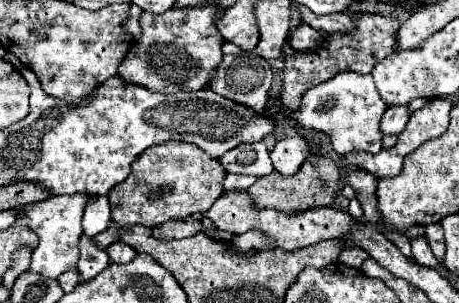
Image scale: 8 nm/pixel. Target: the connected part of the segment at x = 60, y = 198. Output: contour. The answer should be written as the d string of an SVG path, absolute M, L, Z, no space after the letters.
M57 195L57 197L49 197L47 201L29 205L27 209L21 209L17 215L25 215L29 219L31 229L37 233L39 237L39 247L33 251L31 255L31 263L29 263L29 271L31 273L41 273L45 277L57 279L61 273L65 273L67 269L73 269L77 265L77 239L83 233L81 227L81 217L83 211L87 207L87 199L85 195Z

